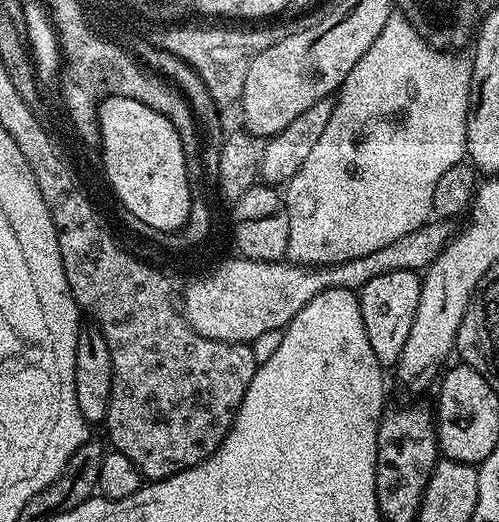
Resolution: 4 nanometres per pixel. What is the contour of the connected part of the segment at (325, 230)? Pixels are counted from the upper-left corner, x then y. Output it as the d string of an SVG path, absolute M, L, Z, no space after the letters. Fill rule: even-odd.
M393 16L386 20L382 32L378 32L378 40L367 50L366 56L350 68L346 80L340 83L334 98L332 115L326 123L318 144L310 151L310 156L302 160L302 168L286 184L288 191L282 197L286 212L289 214L289 242L287 257L293 263L302 266L323 266L333 262L349 262L358 256L366 256L366 252L378 252L385 244L398 240L398 236L406 236L406 232L414 232L429 221L432 214L434 187L439 178L454 164L465 161L468 145L466 144L466 124L468 123L468 95L472 93L472 64L467 57L459 58L459 53L436 50L402 16Z

